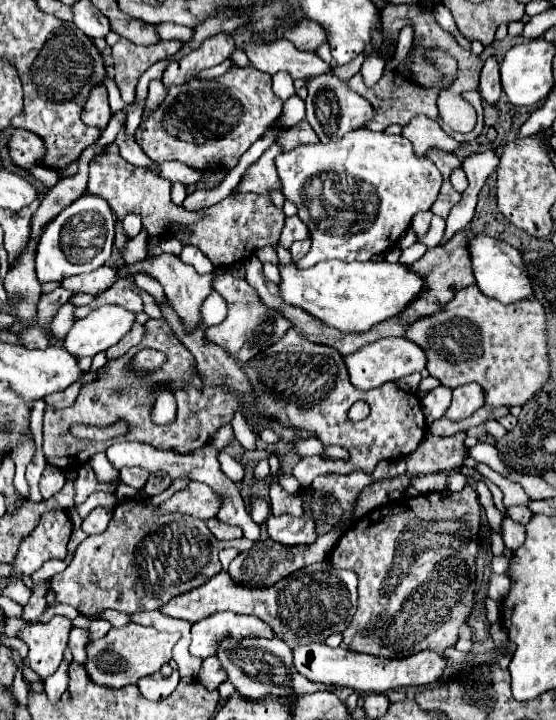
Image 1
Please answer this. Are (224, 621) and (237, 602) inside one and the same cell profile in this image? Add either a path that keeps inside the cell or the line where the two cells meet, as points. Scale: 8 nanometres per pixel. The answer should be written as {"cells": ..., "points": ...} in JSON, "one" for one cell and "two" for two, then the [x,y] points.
{"cells":"two","points":[[193,625],[197,621],[208,618],[214,612],[232,611],[236,614],[257,616],[270,626],[275,637]]}

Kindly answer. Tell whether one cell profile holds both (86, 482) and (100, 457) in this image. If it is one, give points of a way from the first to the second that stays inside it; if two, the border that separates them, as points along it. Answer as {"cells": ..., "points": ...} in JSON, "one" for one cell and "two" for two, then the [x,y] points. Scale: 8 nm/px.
{"cells":"two","points":[[87,463],[90,464],[90,466],[92,466],[95,476],[100,482],[116,486]]}

